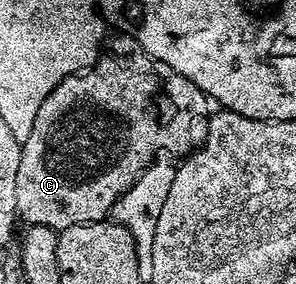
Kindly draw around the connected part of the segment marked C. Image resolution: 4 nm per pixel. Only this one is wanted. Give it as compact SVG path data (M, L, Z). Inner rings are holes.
M135 43L125 44L128 55L97 59L88 70L62 80L42 101L18 161L16 209L25 224L46 225L59 233L70 229L70 225L99 223L153 161L163 155L191 156L206 141L210 100L204 91L182 73L174 73L170 65L146 55Z

